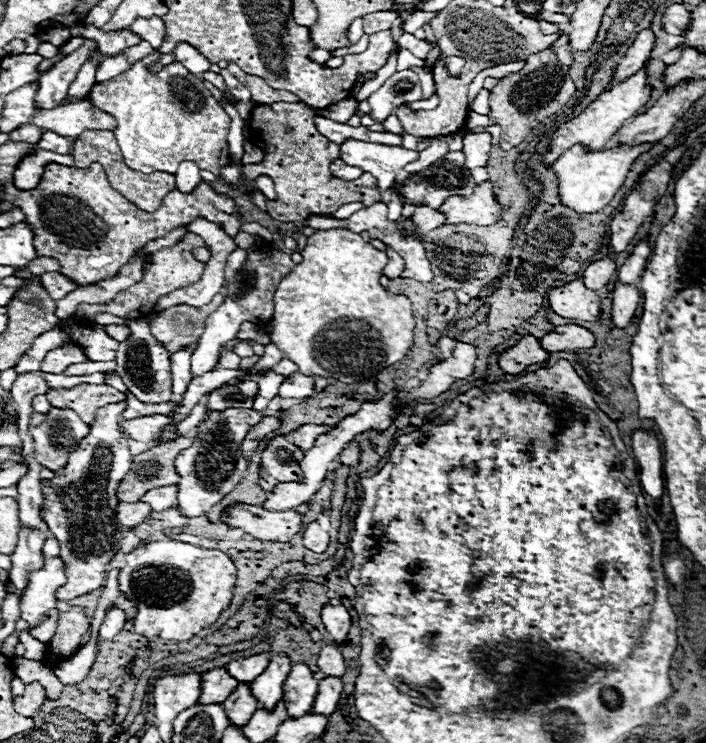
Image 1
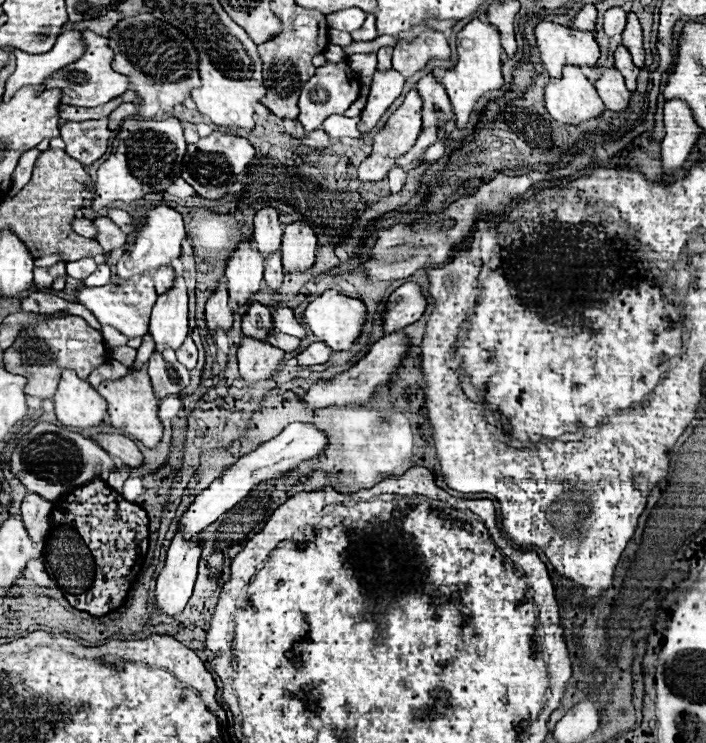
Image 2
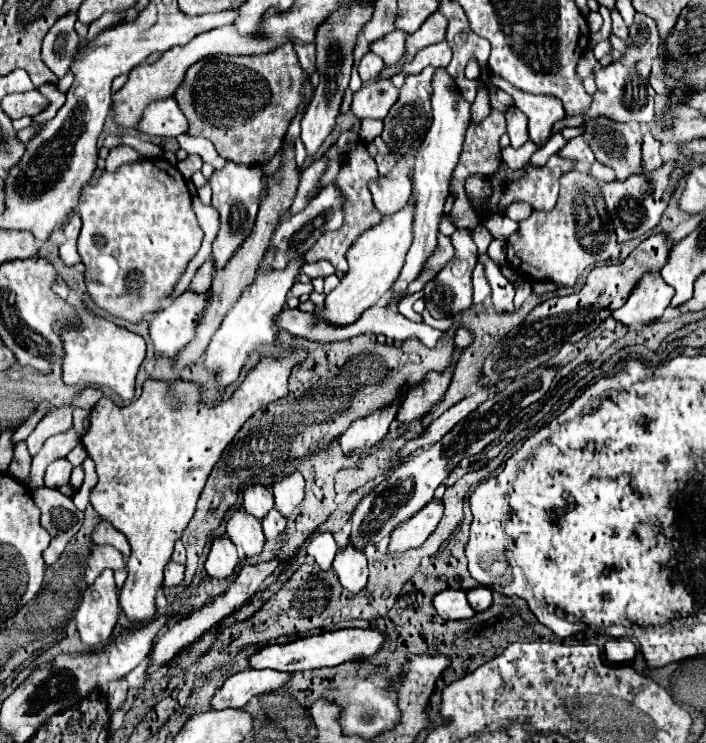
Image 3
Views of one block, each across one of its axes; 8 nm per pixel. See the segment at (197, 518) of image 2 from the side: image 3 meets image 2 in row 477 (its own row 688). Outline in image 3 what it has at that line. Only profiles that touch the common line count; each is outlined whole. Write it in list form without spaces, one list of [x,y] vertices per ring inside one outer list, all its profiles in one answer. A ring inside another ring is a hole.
[[[242,670],[234,676],[230,676],[220,690],[216,690],[212,698],[212,706],[216,710],[224,708],[244,708],[250,698],[258,694],[268,694],[272,690],[278,690],[286,684],[290,674],[286,672],[274,672],[274,670]]]

